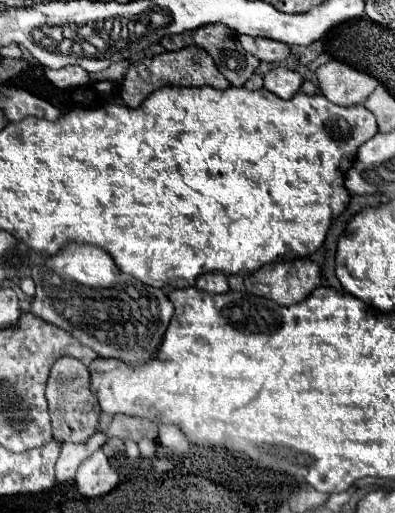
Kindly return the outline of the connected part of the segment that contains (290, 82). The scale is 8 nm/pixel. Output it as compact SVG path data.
M274 68L264 76L264 88L284 100L292 98L300 90L300 84L302 76L288 68Z

